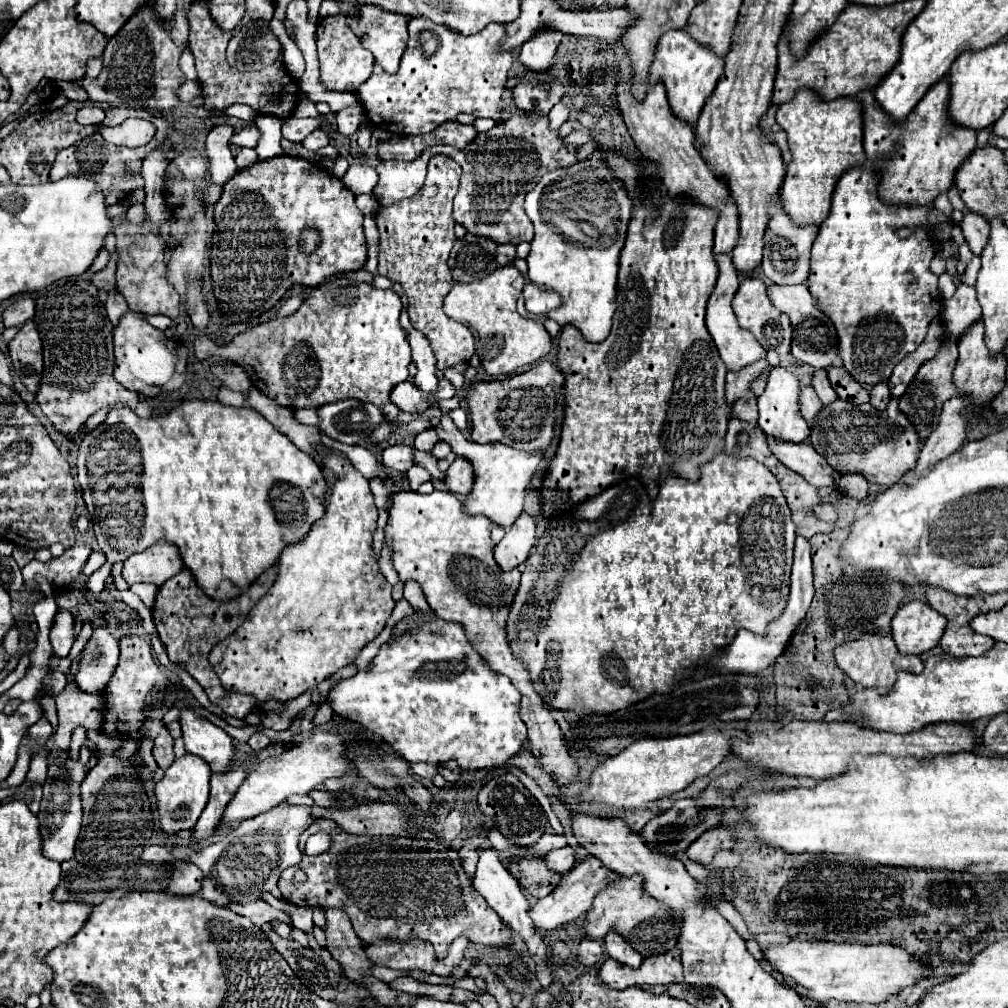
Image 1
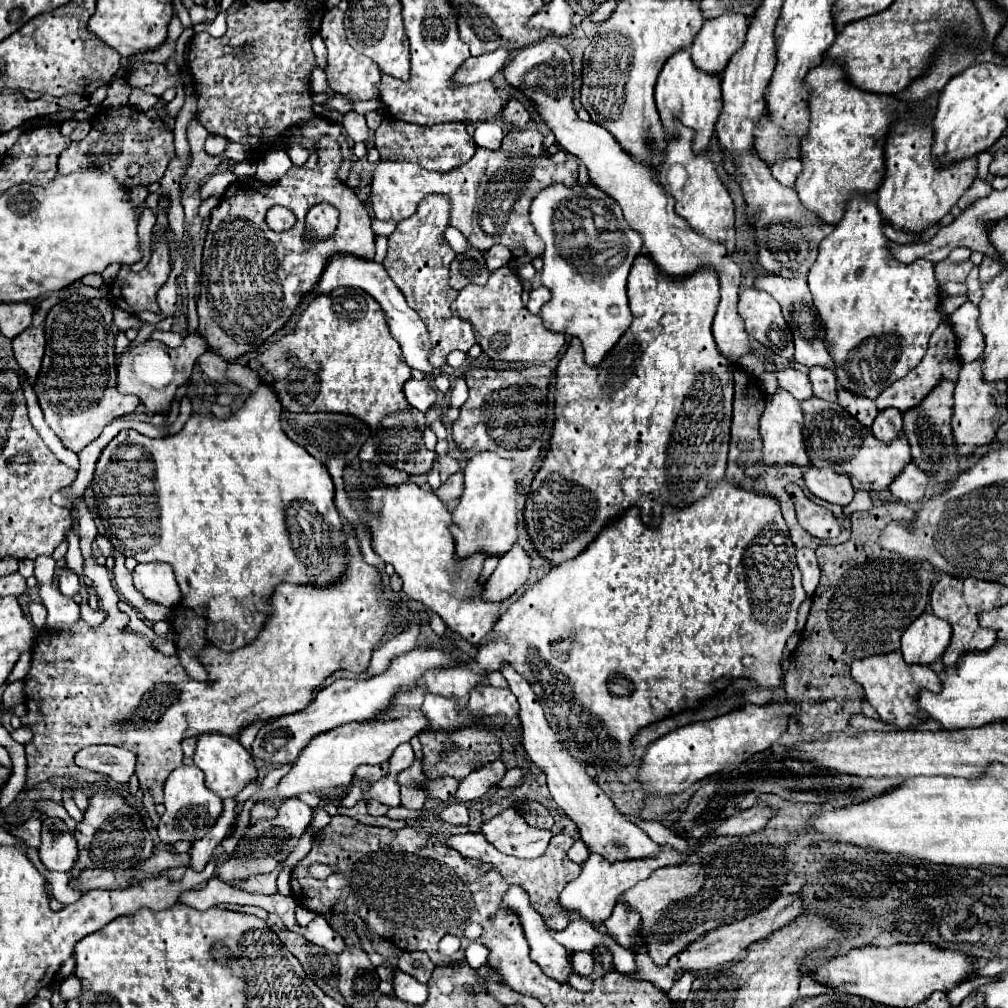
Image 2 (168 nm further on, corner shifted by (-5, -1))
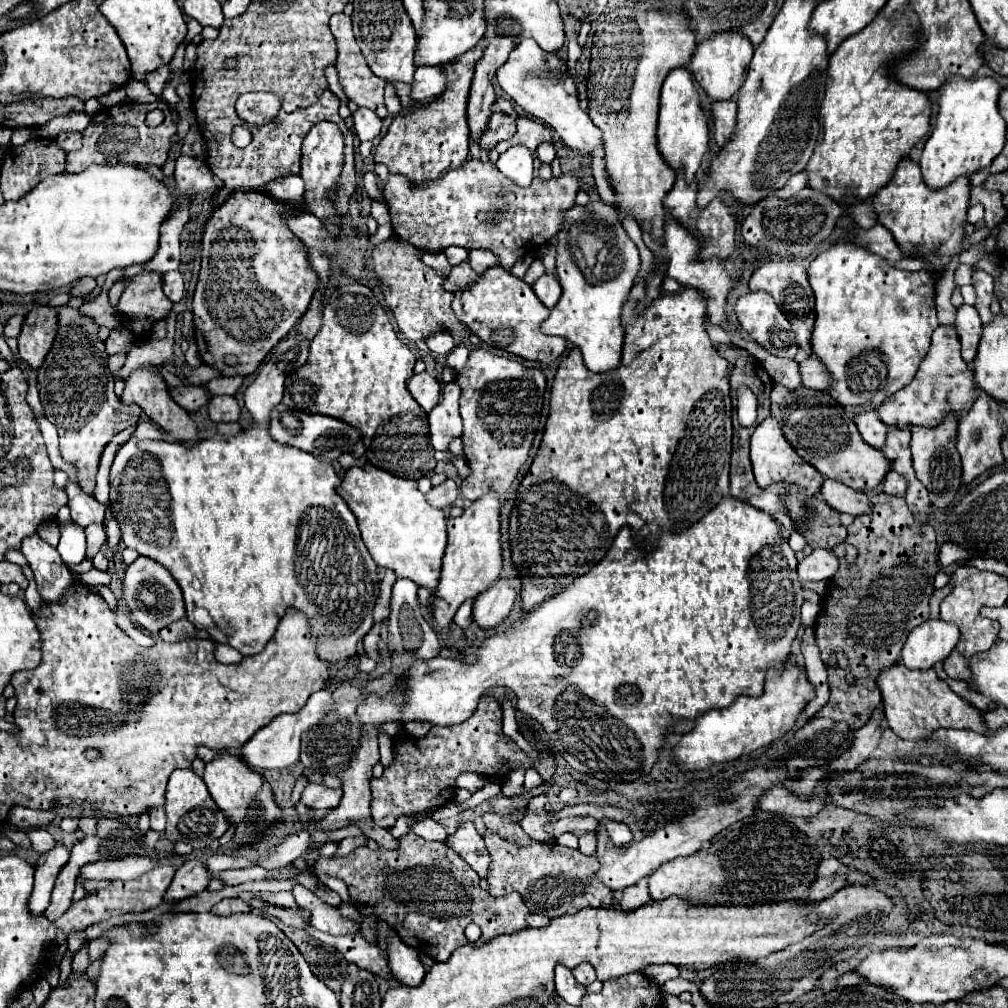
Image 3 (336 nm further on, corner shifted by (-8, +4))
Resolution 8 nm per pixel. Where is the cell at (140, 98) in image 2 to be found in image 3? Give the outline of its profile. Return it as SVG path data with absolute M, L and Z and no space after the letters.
M162 65L160 69L156 69L154 73L150 73L150 75L146 77L146 85L150 87L150 91L152 91L154 95L158 95L158 97L162 95L164 83L166 83L168 75L170 75L170 65Z

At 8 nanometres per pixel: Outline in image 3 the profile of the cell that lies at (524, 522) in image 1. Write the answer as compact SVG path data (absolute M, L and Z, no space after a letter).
M498 579L484 595L478 595L474 601L472 617L478 627L494 629L508 617L516 601L518 579Z

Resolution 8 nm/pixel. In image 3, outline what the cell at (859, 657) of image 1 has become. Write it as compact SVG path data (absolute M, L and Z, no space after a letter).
M900 663L892 665L888 671L880 673L878 687L884 699L884 713L888 719L888 727L906 741L928 741L932 733L940 727L950 729L970 729L976 733L988 733L982 713L970 705L966 699L958 697L946 681L936 677L934 669L928 671L912 671Z

